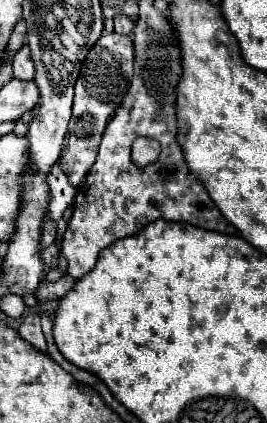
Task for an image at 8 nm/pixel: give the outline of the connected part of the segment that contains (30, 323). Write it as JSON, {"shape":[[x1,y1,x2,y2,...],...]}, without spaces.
{"shape":[[28,314,24,318,24,322,20,324,18,328,18,334,30,342,34,348,38,348,40,352,46,352,46,340,44,340,44,334,42,334,42,328,40,328,40,316,38,314]]}

